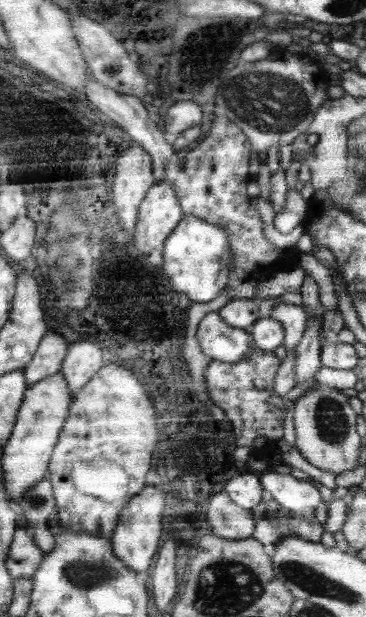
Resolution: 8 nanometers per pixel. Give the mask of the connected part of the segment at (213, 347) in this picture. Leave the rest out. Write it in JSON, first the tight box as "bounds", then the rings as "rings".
{"bounds":[196,311,250,362],"rings":[[[217,311],[207,313],[199,325],[196,340],[202,352],[210,359],[238,362],[249,353],[250,335],[246,329],[225,323]]]}

